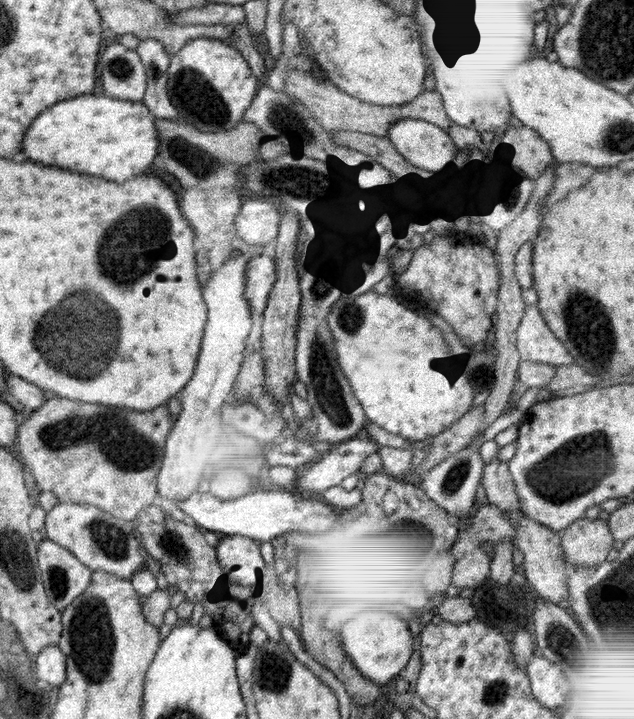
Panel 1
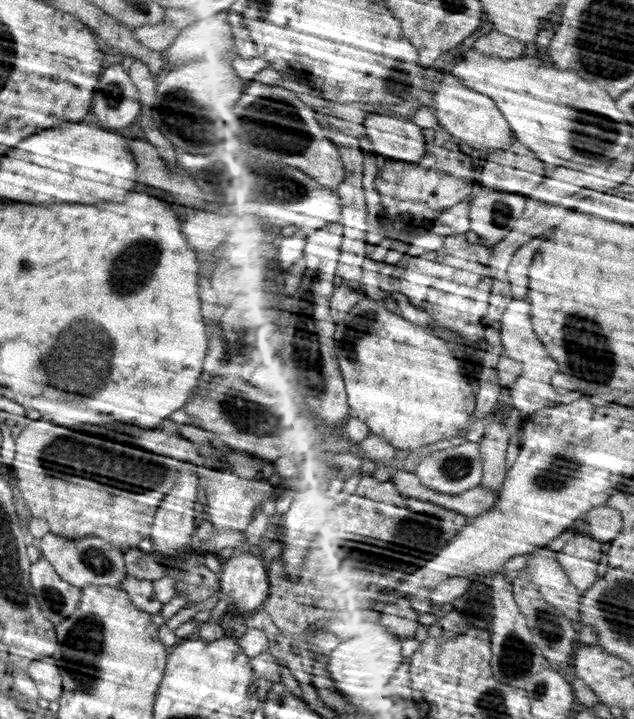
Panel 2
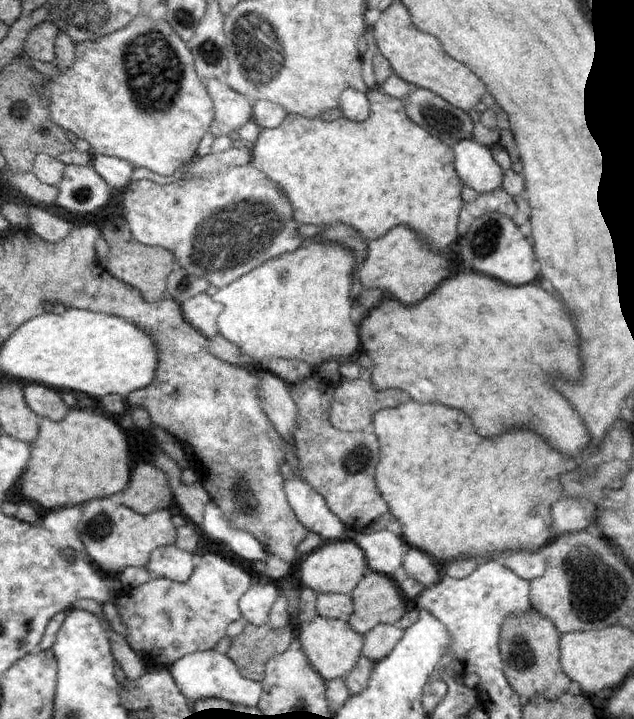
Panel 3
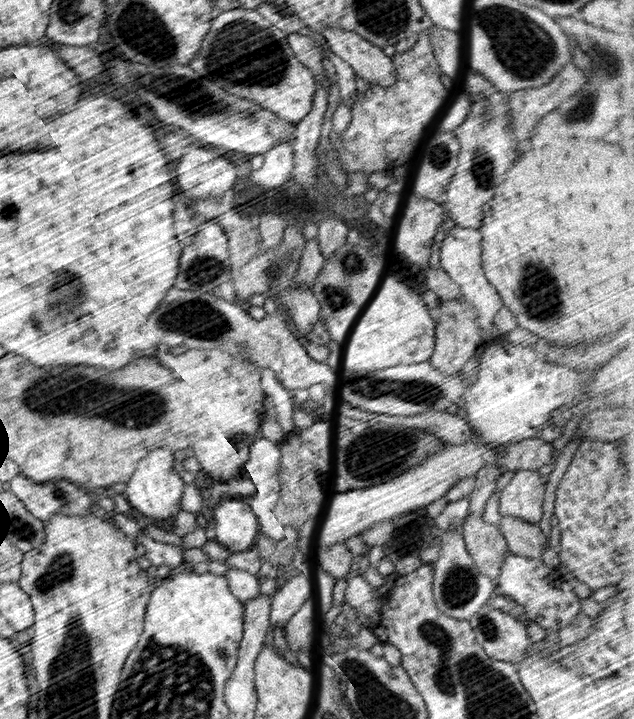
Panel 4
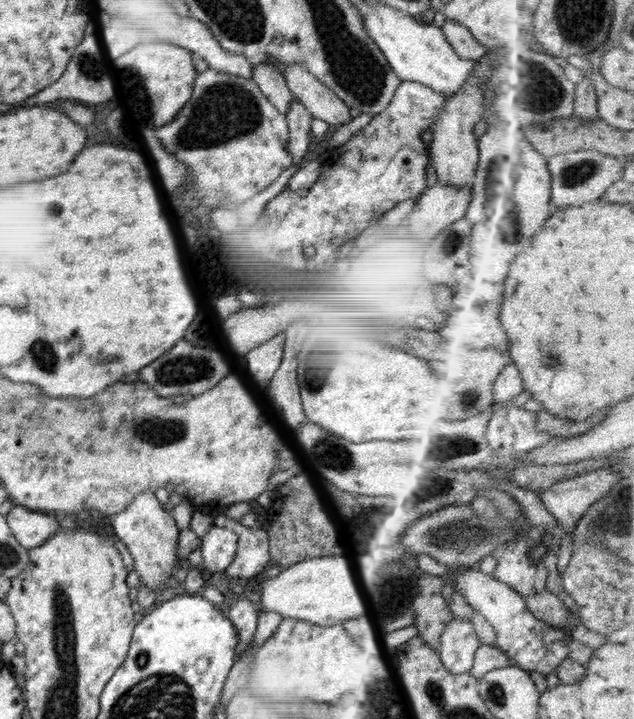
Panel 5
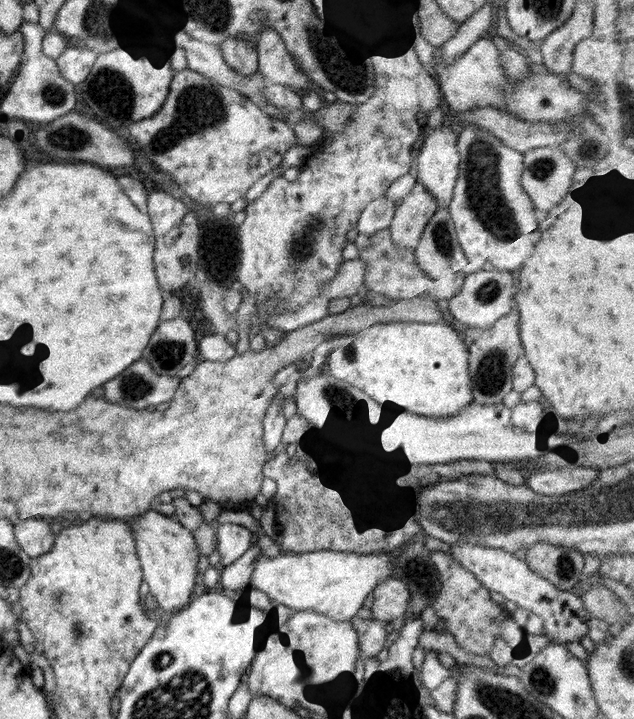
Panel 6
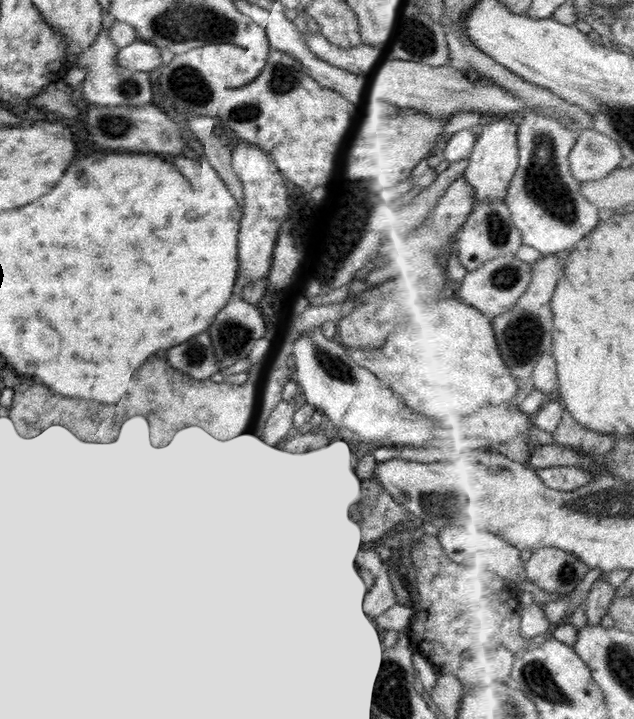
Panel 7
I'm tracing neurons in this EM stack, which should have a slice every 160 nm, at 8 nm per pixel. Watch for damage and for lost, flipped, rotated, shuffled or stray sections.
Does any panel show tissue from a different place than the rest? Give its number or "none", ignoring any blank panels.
3

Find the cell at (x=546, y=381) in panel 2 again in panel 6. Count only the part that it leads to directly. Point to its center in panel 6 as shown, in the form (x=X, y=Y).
(x=487, y=296)

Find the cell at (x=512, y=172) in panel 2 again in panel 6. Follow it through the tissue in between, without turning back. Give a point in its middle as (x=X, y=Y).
(x=409, y=222)

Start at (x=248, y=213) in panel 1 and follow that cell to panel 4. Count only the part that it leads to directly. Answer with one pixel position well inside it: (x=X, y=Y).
(x=203, y=175)

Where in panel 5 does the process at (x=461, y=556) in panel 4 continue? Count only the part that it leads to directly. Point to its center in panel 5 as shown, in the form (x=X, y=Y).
(x=458, y=643)

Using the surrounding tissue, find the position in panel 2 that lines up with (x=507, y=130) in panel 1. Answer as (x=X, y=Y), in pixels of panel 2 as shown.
(x=495, y=132)

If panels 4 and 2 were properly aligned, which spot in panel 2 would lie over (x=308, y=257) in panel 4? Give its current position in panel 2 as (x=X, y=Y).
(x=335, y=325)

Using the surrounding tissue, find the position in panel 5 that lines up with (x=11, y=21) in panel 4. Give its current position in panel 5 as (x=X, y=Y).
(x=29, y=73)

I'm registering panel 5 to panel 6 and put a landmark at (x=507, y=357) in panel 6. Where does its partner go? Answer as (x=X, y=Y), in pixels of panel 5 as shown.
(x=494, y=373)

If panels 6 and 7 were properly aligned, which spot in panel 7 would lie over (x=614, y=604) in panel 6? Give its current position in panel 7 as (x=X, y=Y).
(x=617, y=600)

